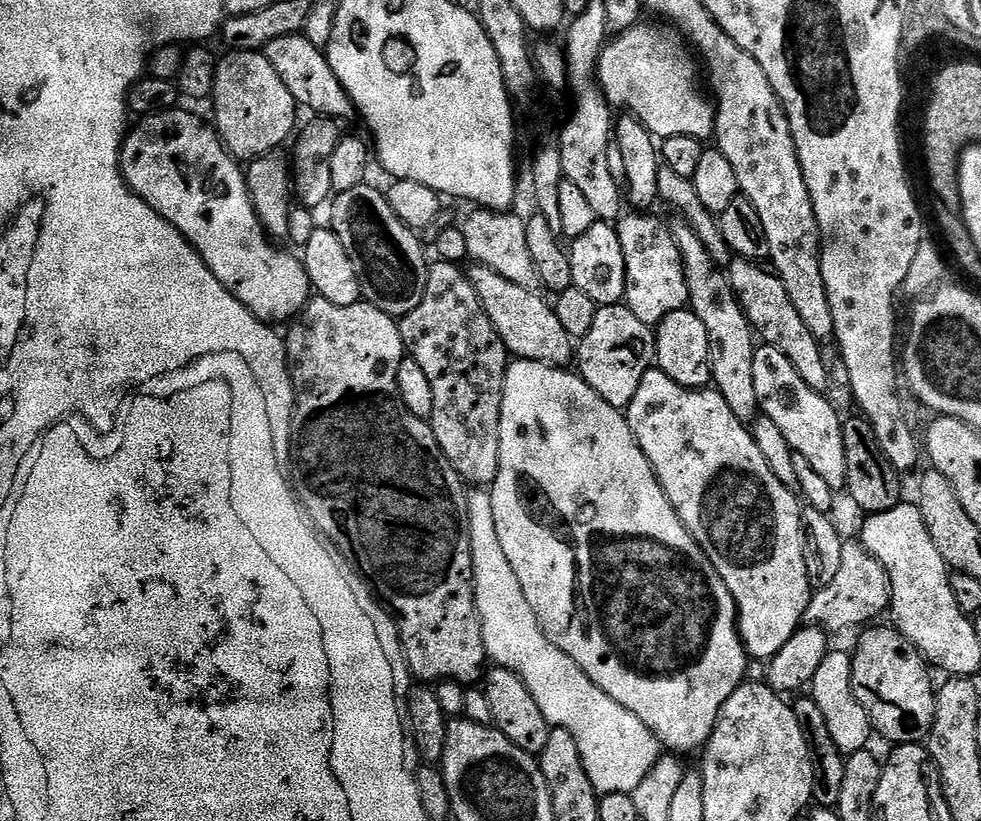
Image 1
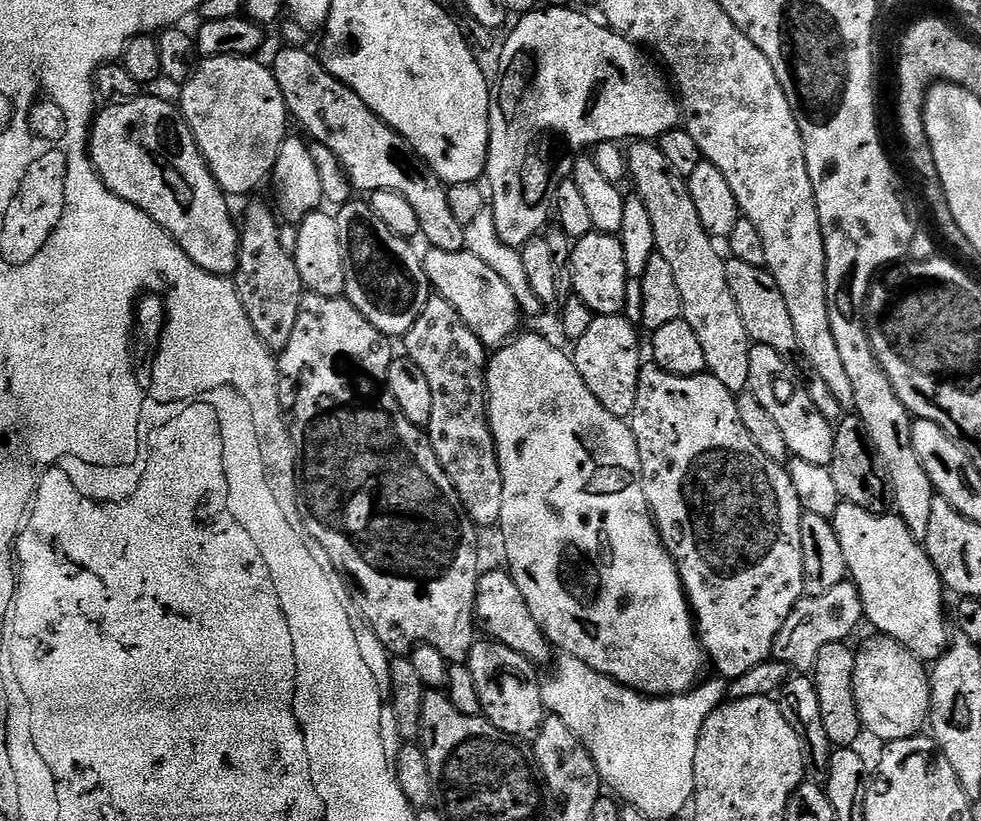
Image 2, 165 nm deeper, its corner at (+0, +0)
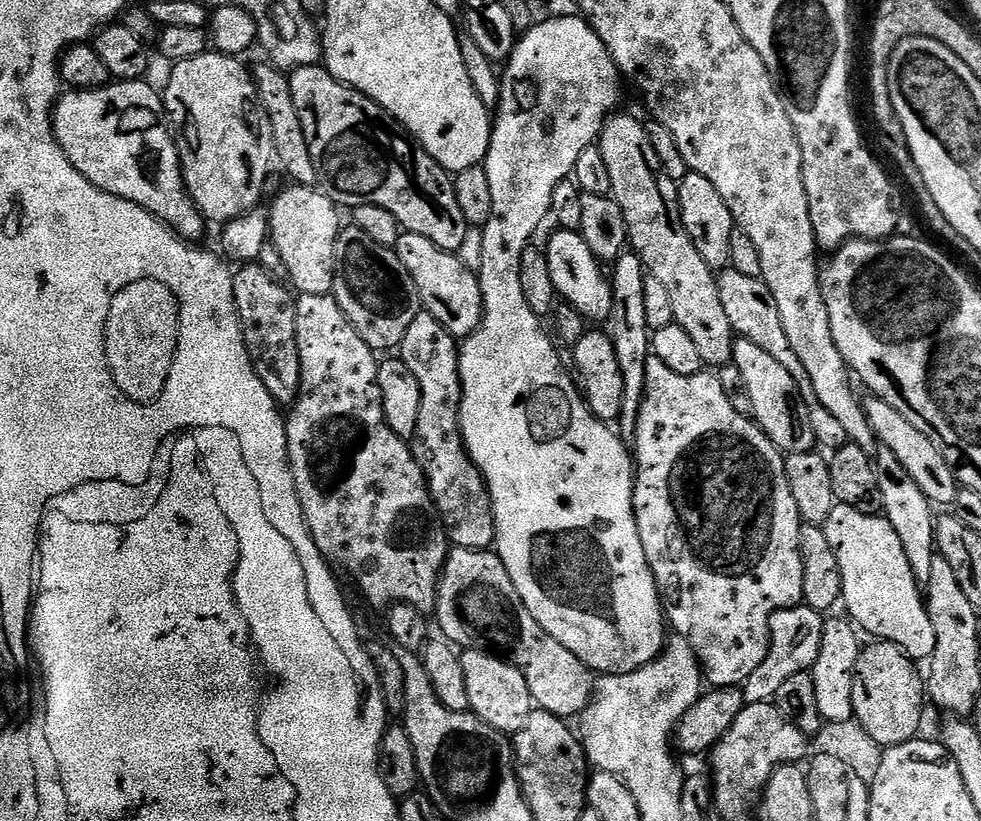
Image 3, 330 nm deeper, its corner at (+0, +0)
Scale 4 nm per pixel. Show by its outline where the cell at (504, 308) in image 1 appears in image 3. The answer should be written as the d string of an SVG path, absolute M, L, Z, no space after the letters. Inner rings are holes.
M401 231L394 250L414 282L423 311L438 318L438 322L442 322L452 336L467 338L471 332L475 332L484 317L479 275L467 268L459 255L434 246L434 242L430 242L430 238L422 238L422 234Z

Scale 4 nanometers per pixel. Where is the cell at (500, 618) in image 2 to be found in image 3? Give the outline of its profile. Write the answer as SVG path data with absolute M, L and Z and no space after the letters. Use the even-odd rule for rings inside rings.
M453 547L449 551L448 560L440 570L440 583L436 586L435 612L436 620L440 623L439 635L457 649L483 649L493 654L504 654L508 648L506 660L525 676L529 694L537 709L555 716L576 718L591 702L594 687L593 673L574 654L570 654L570 650L566 650L562 642L547 636L542 626L534 622L534 614L526 610L518 590L514 590L514 582L510 582L510 574L506 566L495 551L458 547Z

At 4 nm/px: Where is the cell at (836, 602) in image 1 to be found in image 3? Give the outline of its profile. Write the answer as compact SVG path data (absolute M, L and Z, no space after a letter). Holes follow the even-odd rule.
M805 604L793 608L776 611L768 619L769 650L758 670L750 674L742 687L745 704L766 704L775 701L778 689L786 678L794 678L794 674L811 671L821 648L821 634L824 632L824 618L819 612Z

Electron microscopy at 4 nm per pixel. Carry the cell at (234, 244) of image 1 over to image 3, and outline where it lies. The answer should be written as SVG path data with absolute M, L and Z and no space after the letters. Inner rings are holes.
M121 80L119 82L109 83L106 88L91 88L88 92L79 90L68 90L61 95L56 101L56 107L52 114L52 133L56 135L58 146L62 146L62 150L66 154L66 158L70 158L70 162L74 166L74 170L78 170L78 174L82 174L82 178L89 180L92 185L100 192L106 194L114 194L122 197L123 200L134 202L138 206L142 206L142 210L149 212L151 216L156 216L164 224L167 224L176 235L189 242L196 242L200 235L204 232L206 221L204 215L196 208L196 203L188 197L188 191L184 185L184 175L180 169L180 155L176 149L176 137L166 119L164 110L164 102L159 91L156 92L144 80Z

